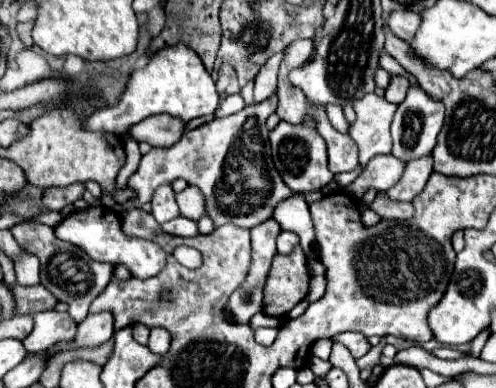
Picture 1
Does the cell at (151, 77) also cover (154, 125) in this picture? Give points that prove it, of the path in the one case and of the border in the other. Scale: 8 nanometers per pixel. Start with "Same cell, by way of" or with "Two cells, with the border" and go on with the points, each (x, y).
Two cells, with the border (128, 135), (128, 129), (131, 126), (138, 124), (149, 116), (169, 115), (174, 117), (174, 119), (181, 119), (185, 123)

